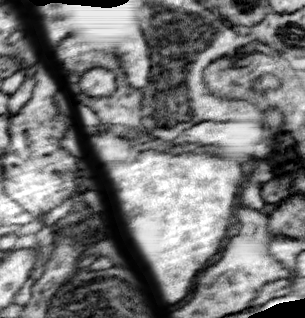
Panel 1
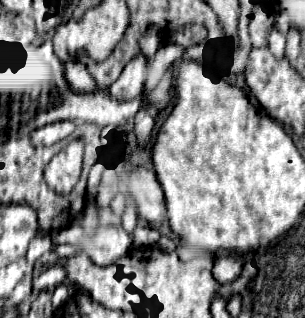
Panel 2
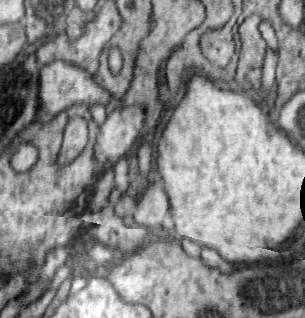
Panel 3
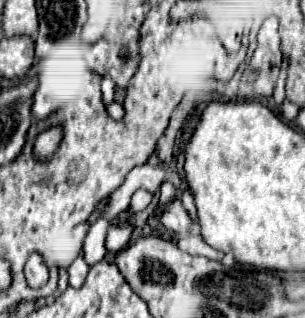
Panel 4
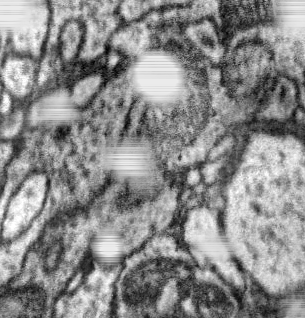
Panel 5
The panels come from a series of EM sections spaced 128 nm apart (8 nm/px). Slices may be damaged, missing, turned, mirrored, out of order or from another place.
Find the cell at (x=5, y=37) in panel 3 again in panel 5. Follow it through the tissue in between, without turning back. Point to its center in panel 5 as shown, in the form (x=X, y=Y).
(x=17, y=75)

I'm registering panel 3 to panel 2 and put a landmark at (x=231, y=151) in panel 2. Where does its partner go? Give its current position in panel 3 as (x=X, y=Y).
(x=220, y=149)

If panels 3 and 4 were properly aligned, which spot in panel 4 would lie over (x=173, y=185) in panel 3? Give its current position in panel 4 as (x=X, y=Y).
(x=184, y=187)

